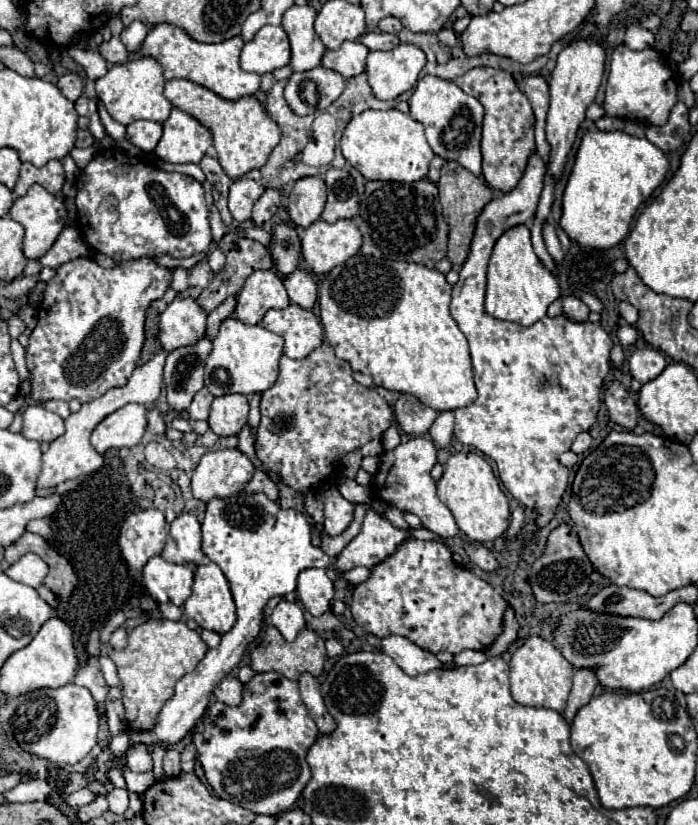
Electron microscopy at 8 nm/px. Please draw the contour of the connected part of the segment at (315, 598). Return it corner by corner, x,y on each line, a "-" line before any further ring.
307,568
299,574
297,596
313,616
321,616
321,614
329,612
333,594
335,594
335,590
333,590
331,578
327,576
327,570

